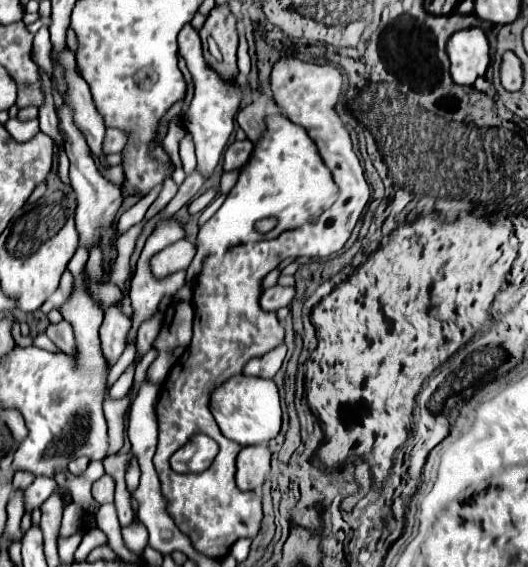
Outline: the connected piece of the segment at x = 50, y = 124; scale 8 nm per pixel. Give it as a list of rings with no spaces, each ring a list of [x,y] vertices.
[[[41,71],[43,77],[43,87],[45,87],[45,103],[39,109],[39,123],[41,123],[41,131],[45,131],[57,145],[57,149],[63,149],[63,137],[59,133],[59,125],[57,125],[57,113],[53,109],[53,97],[51,97],[51,89],[49,89],[49,77]]]

